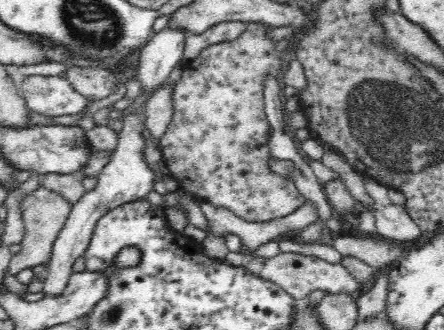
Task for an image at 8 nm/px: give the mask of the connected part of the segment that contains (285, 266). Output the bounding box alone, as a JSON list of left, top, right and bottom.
[243,252,362,302]

